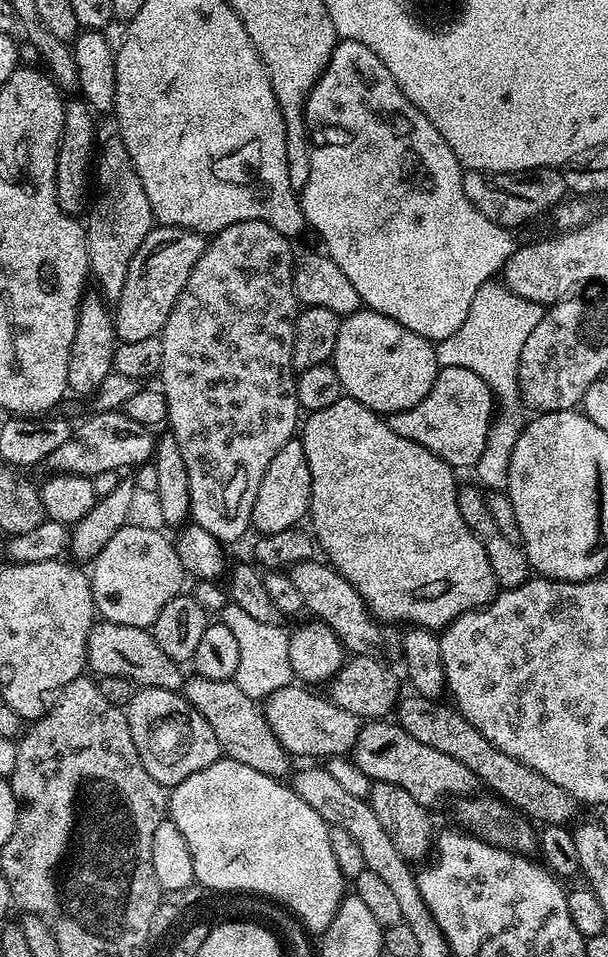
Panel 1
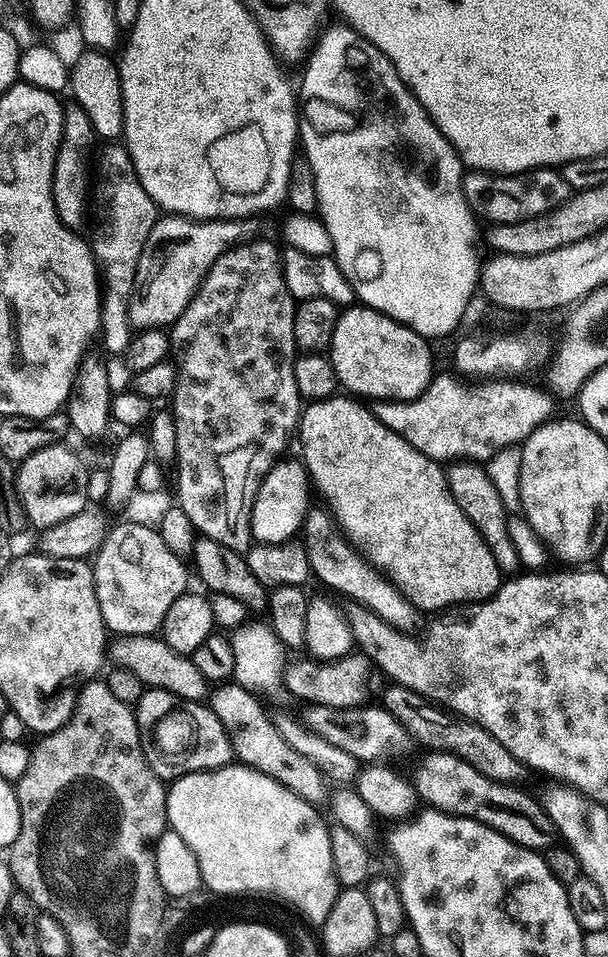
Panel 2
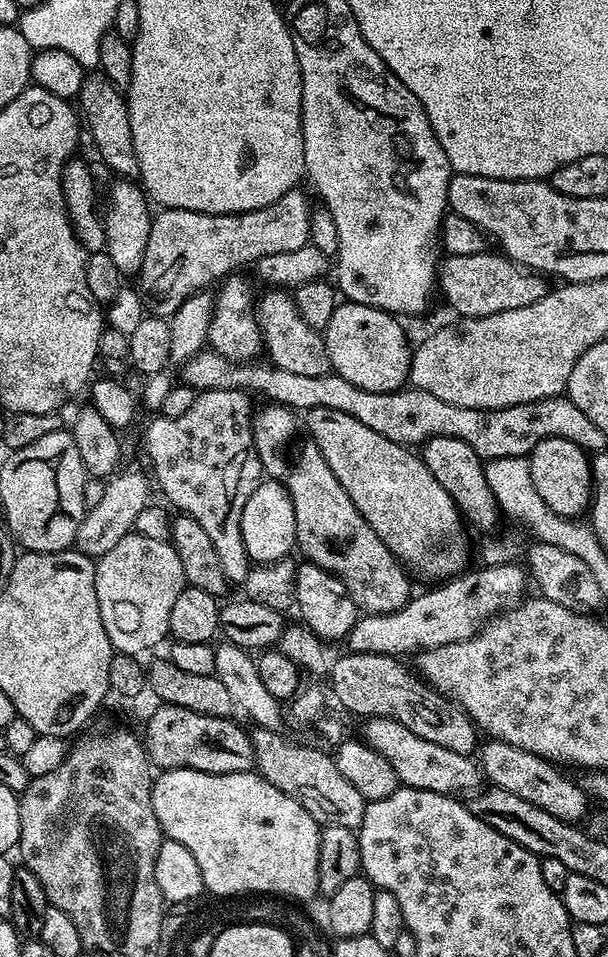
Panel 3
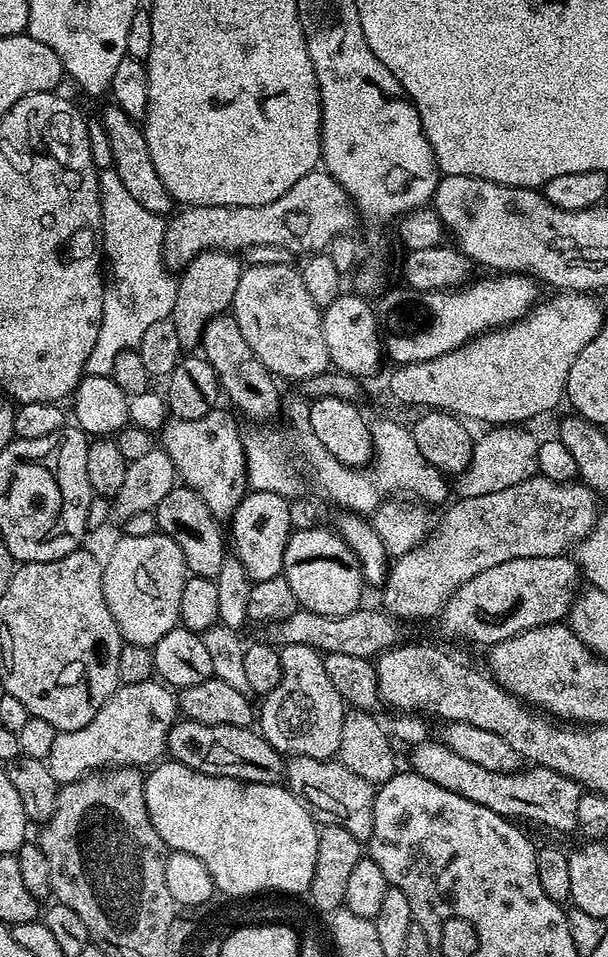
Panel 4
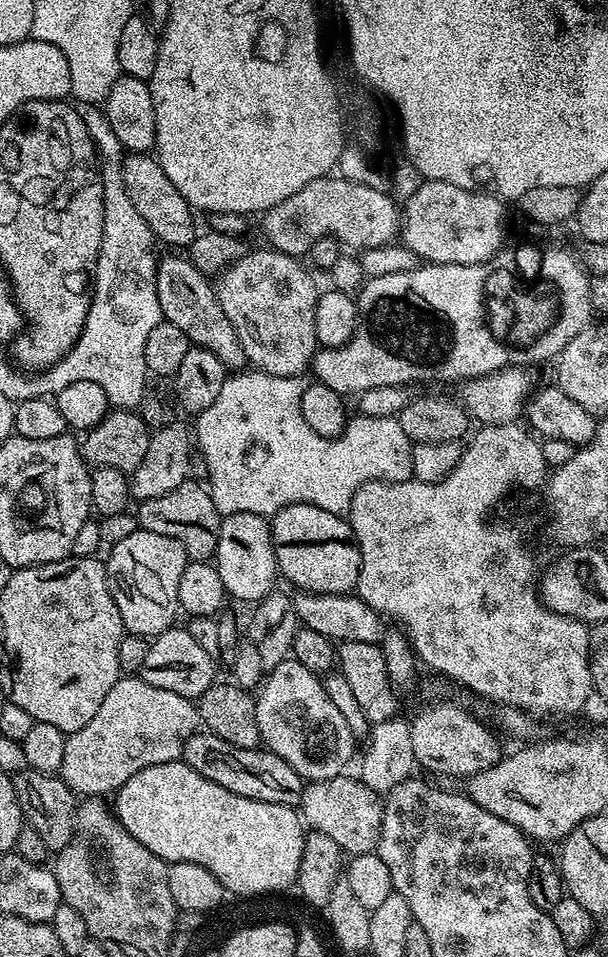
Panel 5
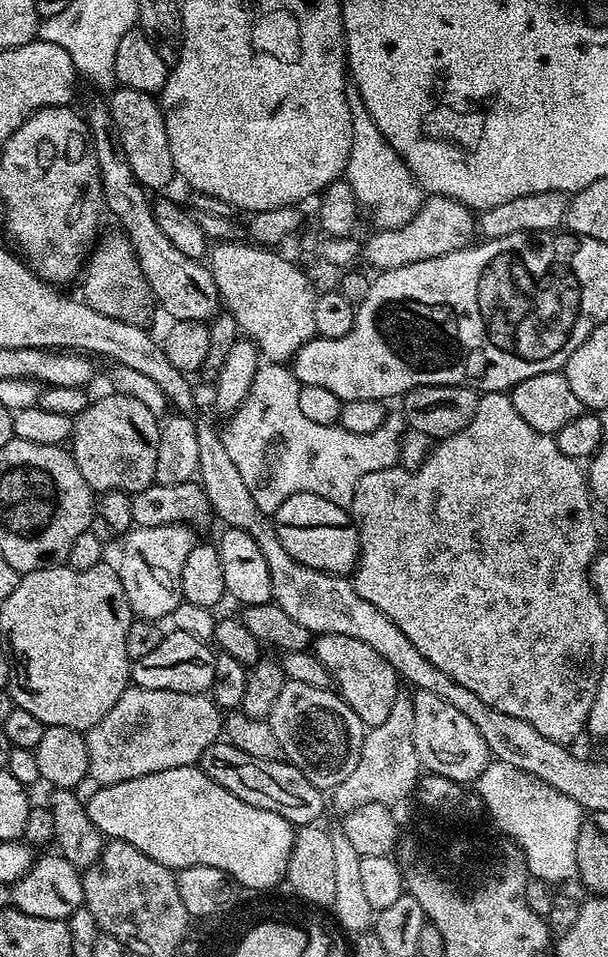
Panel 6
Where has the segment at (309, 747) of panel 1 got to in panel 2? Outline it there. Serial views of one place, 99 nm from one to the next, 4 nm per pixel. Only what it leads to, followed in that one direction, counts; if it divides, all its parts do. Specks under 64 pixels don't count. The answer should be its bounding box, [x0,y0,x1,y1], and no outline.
[302,704,410,762]

